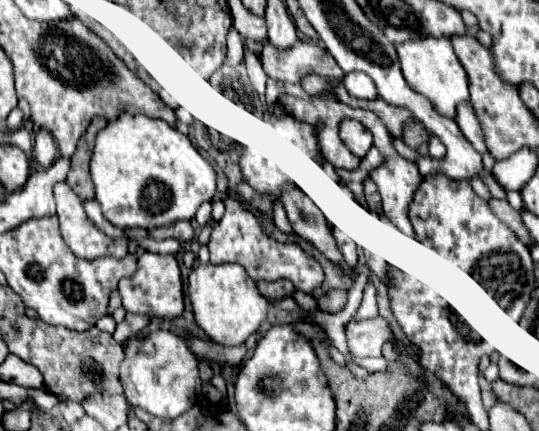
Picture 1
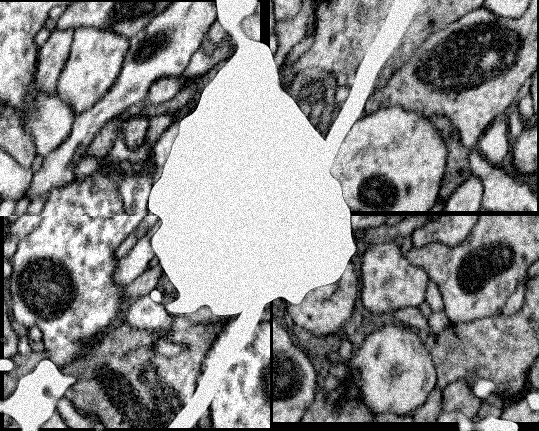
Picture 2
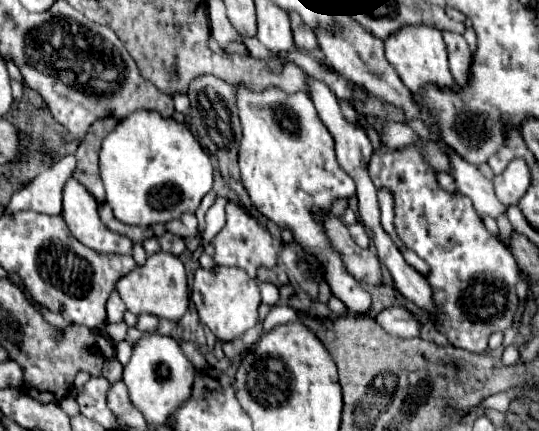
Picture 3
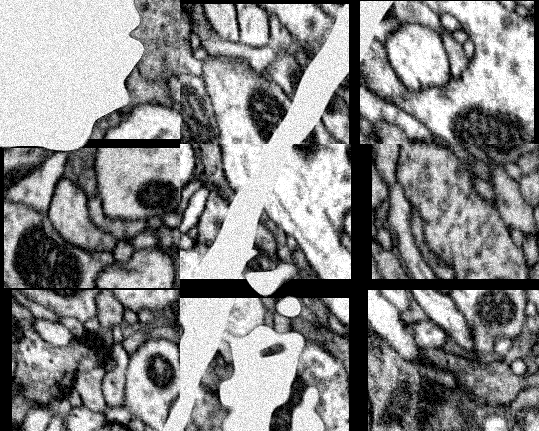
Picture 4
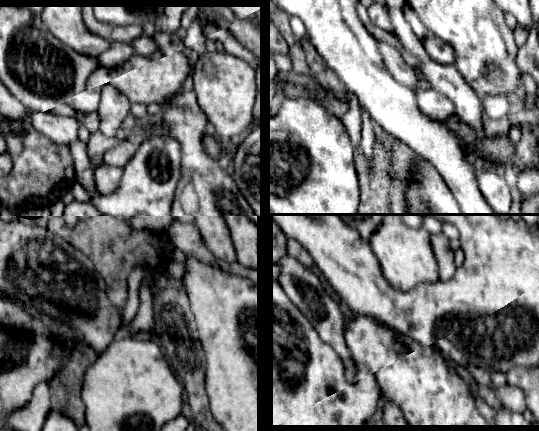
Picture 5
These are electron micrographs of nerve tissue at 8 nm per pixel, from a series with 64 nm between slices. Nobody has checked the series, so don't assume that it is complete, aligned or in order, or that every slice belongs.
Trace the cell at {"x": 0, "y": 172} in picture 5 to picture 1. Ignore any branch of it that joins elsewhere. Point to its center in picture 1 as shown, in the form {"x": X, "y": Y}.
{"x": 15, "y": 370}

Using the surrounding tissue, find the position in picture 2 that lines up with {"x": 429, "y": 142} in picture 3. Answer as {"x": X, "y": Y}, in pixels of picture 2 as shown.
{"x": 91, "y": 138}

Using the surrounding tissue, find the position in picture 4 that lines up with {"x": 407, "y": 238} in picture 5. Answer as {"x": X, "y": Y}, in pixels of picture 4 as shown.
{"x": 418, "y": 31}

